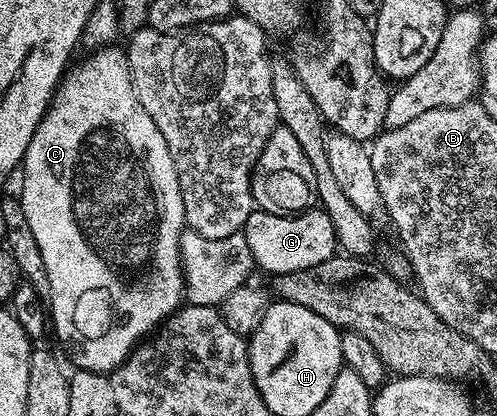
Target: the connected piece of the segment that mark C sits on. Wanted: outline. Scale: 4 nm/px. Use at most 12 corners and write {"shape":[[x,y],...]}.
{"shape":[[123,48],[77,60],[18,200],[79,368],[181,308],[184,204]]}

